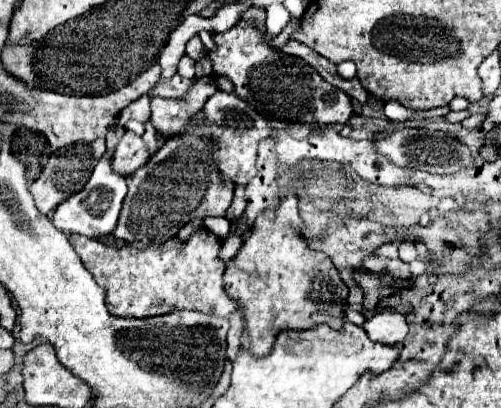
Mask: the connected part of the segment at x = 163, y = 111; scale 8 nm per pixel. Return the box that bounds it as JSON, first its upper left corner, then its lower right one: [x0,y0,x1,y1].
[150,78,218,138]

